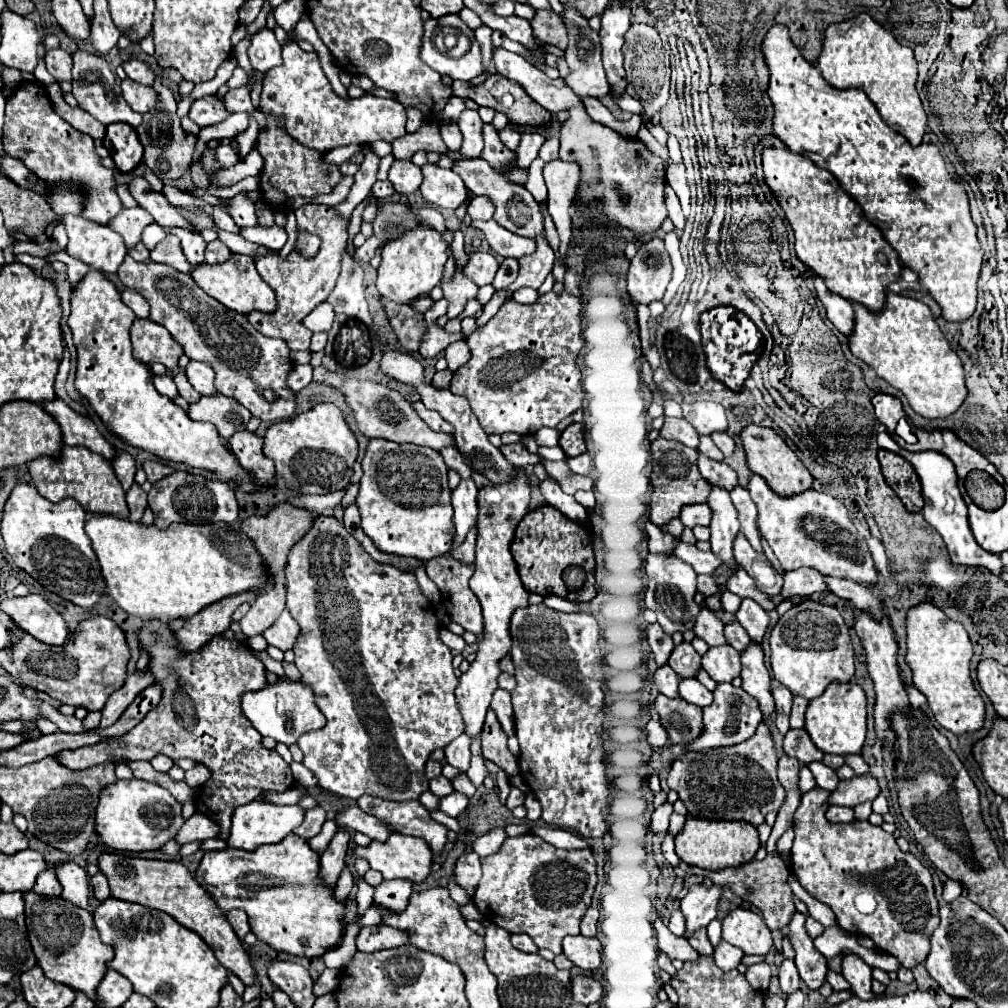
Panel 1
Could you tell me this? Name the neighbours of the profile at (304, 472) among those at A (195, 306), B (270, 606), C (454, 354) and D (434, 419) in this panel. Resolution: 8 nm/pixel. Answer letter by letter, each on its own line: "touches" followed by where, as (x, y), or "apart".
A: touches (283, 419)
B: apart
C: apart
D: apart

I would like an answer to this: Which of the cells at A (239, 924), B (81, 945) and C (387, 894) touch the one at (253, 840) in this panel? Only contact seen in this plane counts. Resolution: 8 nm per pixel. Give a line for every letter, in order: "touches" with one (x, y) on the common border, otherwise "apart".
A: apart
B: apart
C: apart

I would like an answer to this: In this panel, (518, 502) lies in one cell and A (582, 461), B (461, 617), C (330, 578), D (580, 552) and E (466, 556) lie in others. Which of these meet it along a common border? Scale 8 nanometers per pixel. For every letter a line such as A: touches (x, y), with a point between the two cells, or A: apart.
A: apart
B: touches (478, 600)
C: touches (457, 704)
D: touches (514, 559)
E: touches (475, 545)

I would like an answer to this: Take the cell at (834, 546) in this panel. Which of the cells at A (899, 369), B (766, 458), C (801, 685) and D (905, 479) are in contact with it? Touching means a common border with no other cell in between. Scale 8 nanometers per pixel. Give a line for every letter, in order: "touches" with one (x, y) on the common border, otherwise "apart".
A: apart
B: touches (776, 491)
C: apart
D: apart

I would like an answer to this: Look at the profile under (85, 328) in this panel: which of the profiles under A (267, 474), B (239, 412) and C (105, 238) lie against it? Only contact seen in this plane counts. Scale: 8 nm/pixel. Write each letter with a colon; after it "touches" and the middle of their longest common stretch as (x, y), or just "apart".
A: touches (241, 465)
B: touches (210, 423)
C: touches (98, 270)

